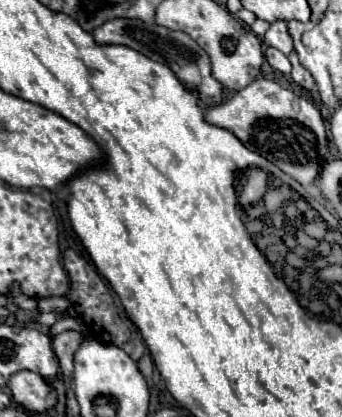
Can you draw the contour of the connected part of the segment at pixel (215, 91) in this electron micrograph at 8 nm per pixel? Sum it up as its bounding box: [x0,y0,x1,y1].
[92,18,222,100]

